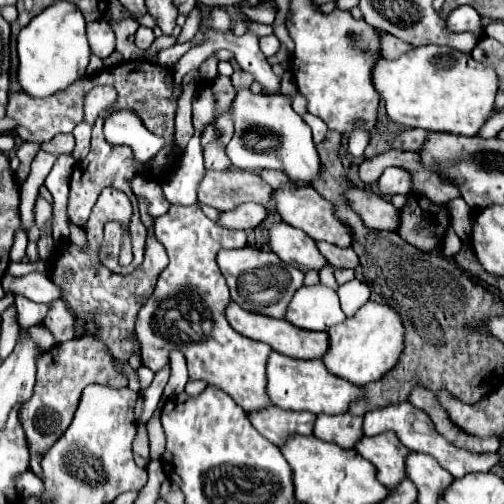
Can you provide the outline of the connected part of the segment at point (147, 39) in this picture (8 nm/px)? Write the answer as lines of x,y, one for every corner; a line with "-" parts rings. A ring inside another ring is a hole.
139,26
137,34
135,34
135,44
145,50
145,48
149,48
153,44
153,40
155,40
153,30
151,28
145,28
145,26

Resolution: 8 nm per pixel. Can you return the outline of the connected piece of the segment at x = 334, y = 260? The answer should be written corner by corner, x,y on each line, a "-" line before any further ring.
317,242
317,248
333,268
357,268
359,266
359,258
351,248
339,248
327,242

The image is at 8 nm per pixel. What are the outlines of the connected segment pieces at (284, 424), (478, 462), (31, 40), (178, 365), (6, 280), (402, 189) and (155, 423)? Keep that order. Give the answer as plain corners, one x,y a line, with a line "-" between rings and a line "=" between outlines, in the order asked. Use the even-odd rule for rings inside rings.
277,406
249,412
249,420
257,428
257,432
263,434
275,446
283,446
291,434
311,436
315,418
317,416
311,412
279,410
=
401,402
401,404
385,406
381,410
367,412
365,414
365,422
363,422
363,430
365,430
365,436
375,436
375,434
383,434
387,430
393,430
397,434
397,438
409,450
423,452
423,454
431,454
455,478
463,478
469,472
489,472
499,462
499,458
501,458
499,452
495,452
495,454
471,454
469,450
459,450
457,446
451,446
451,442
447,442
435,430
431,418
427,418
427,414
423,414
423,410
415,410
415,406
411,406
409,402
=
55,2
53,6
45,8
19,32
17,54
17,82
21,92
31,98
49,98
51,94
65,90
71,86
71,82
85,76
85,68
91,56
83,14
71,2
=
171,348
169,360
171,360
171,378
165,386
165,396
175,396
183,392
183,386
187,384
189,376
187,376
187,366
185,366
185,356
181,350
=
7,272
3,276
3,288
5,288
5,292
21,294
21,296
33,300
33,302
43,302
43,304
49,304
49,302
61,298
59,286
55,286
41,272
27,274
27,276
19,276
19,278
15,278
15,276
11,276
=
387,168
379,178
379,194
393,196
393,194
409,194
411,192
411,174
403,168
=
152,417
146,425
149,437
150,459
159,460
163,456
165,434
159,418

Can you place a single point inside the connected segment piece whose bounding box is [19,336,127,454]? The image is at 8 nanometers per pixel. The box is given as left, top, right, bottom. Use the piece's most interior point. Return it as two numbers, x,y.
62,372

